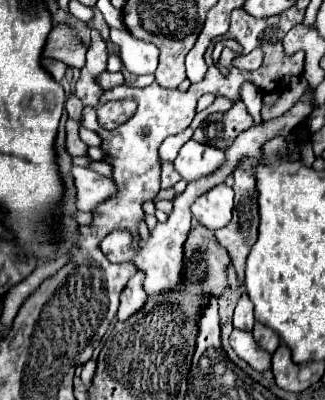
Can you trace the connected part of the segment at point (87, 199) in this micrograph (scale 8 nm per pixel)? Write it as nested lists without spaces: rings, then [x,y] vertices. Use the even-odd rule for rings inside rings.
[[[74,166],[72,178],[76,186],[76,208],[82,212],[92,212],[100,200],[106,200],[106,196],[114,192],[114,184],[110,184],[110,178],[100,176],[88,168]]]

